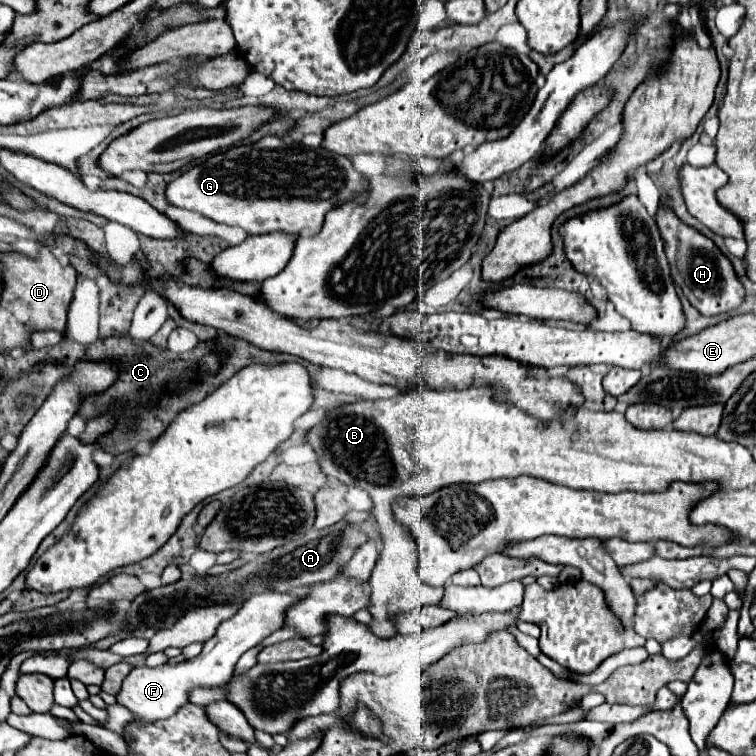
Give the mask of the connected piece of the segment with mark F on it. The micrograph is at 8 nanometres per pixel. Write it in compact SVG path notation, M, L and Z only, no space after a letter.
M264 592L256 594L256 598L250 598L240 606L240 610L226 622L222 622L216 630L216 634L204 642L204 648L198 656L184 660L184 662L174 662L174 664L164 664L156 668L140 666L134 668L116 696L116 700L126 706L134 718L140 718L144 722L154 722L172 716L180 706L188 702L188 692L194 688L216 688L228 684L232 678L232 670L238 662L238 658L256 646L262 638L272 634L274 630L280 628L280 618L284 616L284 610L292 602L296 602L298 596L292 594L276 594L276 592Z

